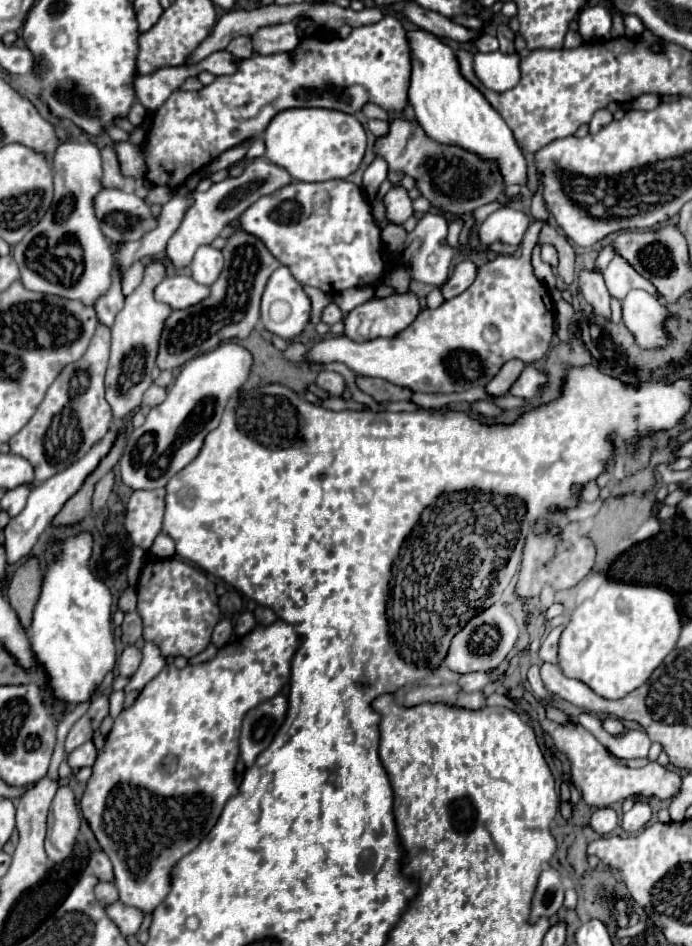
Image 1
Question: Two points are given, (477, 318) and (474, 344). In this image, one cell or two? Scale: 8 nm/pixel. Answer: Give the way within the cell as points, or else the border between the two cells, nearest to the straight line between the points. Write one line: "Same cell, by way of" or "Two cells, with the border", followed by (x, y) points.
Same cell, by way of (474, 331)

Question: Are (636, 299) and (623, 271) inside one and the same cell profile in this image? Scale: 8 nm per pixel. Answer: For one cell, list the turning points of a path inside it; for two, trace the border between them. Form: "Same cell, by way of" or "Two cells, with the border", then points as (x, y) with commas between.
Two cells, with the border (621, 300), (625, 298), (625, 296), (631, 290), (643, 289), (653, 294), (653, 296), (656, 296), (662, 303), (666, 303)

